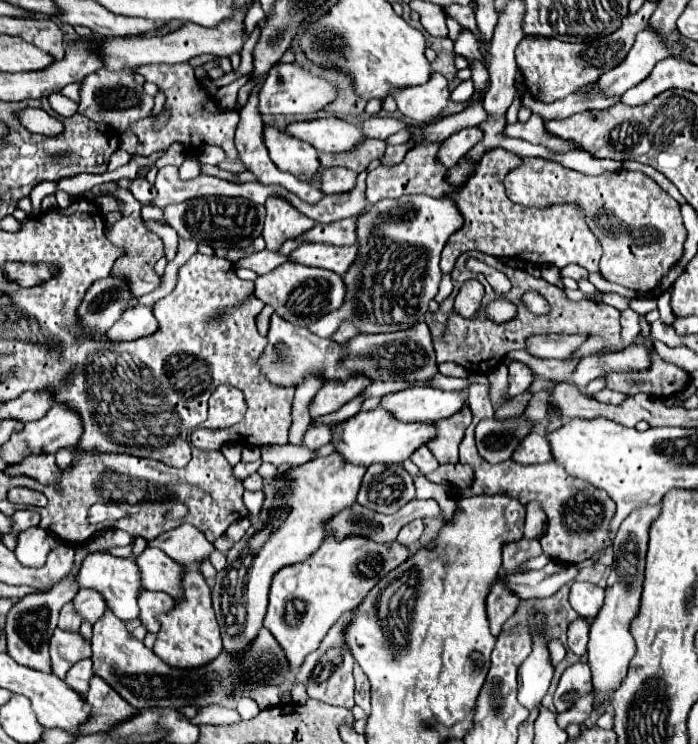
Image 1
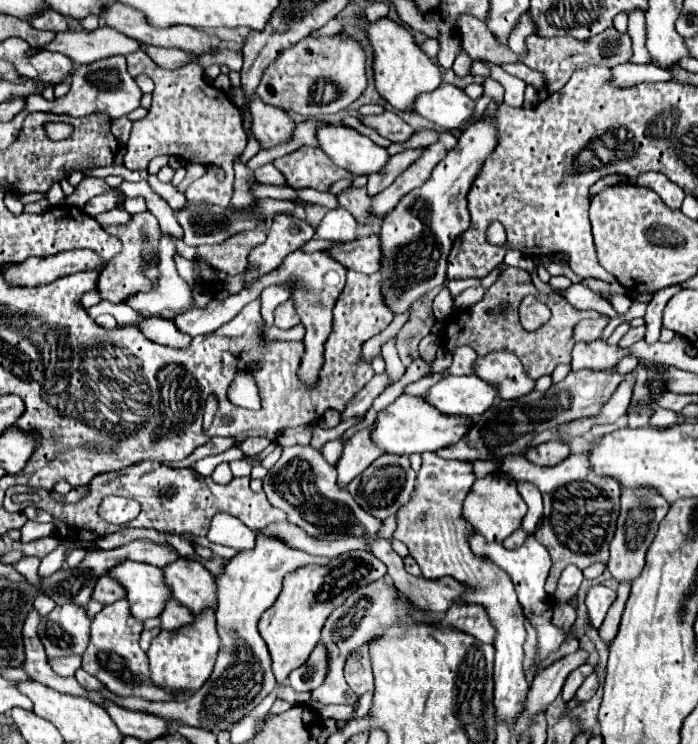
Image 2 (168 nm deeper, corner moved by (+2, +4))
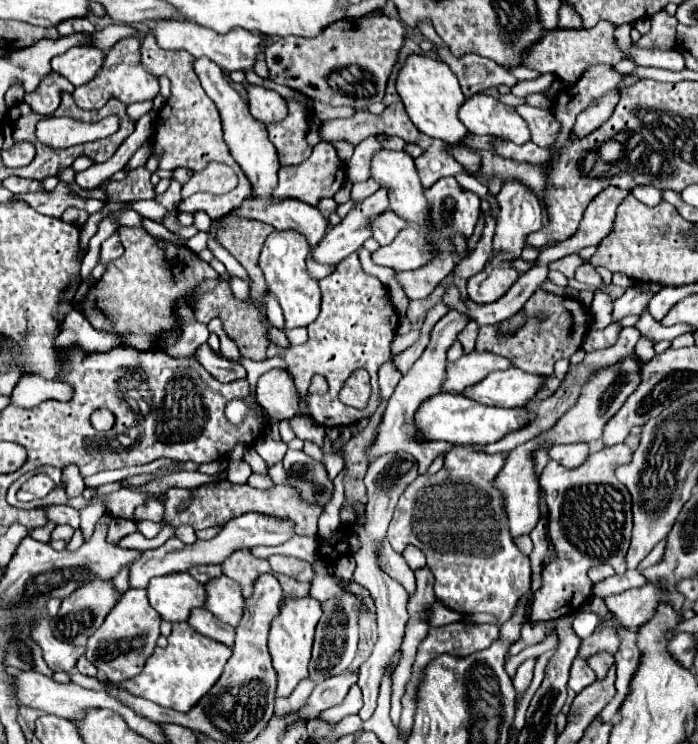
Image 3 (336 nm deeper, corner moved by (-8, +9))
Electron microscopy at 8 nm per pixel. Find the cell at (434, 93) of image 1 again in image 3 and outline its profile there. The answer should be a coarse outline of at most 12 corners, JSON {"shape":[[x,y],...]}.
{"shape":[[487,94],[467,98],[459,118],[471,134],[531,140],[517,110]]}

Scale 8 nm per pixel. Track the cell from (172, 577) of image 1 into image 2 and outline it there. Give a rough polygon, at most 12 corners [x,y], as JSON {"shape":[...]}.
{"shape":[[185,557],[163,567],[175,601],[215,607],[213,575]]}

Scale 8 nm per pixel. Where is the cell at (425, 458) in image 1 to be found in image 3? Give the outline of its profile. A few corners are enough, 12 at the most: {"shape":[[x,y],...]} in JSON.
{"shape":[[455,446],[407,486],[387,538],[435,596],[499,624],[531,562],[493,486],[505,454]]}

